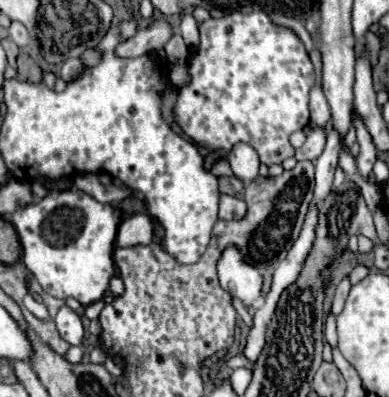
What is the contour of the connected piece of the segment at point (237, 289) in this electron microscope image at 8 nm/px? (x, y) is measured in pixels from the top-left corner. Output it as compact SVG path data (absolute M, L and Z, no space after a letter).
M228 247L222 253L218 261L218 277L220 277L220 285L232 297L238 297L246 309L250 309L252 303L262 293L262 277L258 269L244 263L236 247Z

